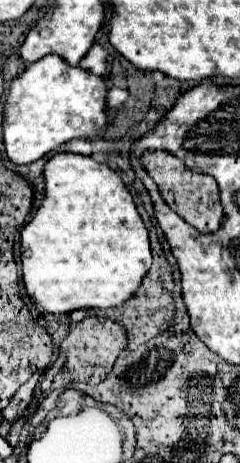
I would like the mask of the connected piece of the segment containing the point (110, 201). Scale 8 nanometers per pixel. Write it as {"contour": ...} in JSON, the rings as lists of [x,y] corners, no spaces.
{"contour":[[[55,153],[47,165],[45,165],[45,199],[33,219],[23,227],[21,231],[21,261],[23,261],[23,281],[27,287],[27,295],[37,301],[37,309],[41,313],[71,313],[75,309],[107,309],[107,307],[119,307],[125,301],[129,301],[139,285],[143,283],[143,277],[151,269],[151,249],[149,249],[149,231],[133,203],[133,197],[121,177],[107,165],[97,163],[89,155],[79,155],[79,153]]]}

